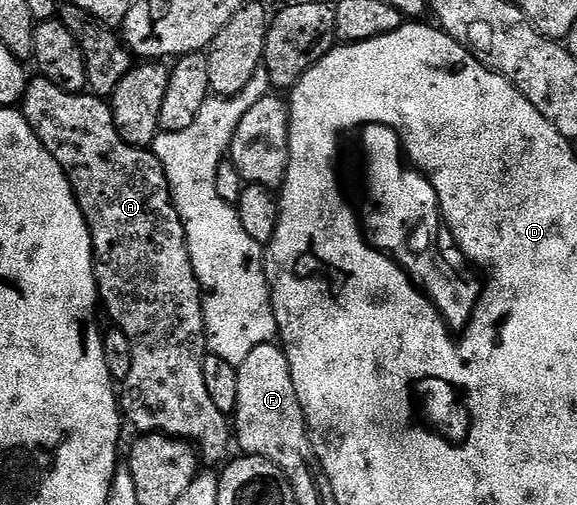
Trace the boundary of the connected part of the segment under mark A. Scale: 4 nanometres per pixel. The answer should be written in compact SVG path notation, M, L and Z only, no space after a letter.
M37 76L30 81L29 86L25 89L25 97L19 103L19 109L31 124L33 131L36 132L37 139L43 144L43 148L47 148L47 152L51 152L51 156L55 156L59 168L63 168L63 172L69 177L73 195L77 197L77 203L83 212L91 236L93 275L97 281L97 296L100 305L103 307L104 313L105 310L109 313L109 318L113 321L110 323L116 329L121 330L131 344L131 372L127 372L127 380L119 394L119 405L124 421L128 425L130 422L137 429L137 432L167 434L171 438L184 438L194 443L199 451L199 458L202 463L221 461L221 463L224 463L230 457L231 422L225 413L219 408L215 408L215 400L211 400L211 396L207 392L207 383L203 380L203 360L207 353L207 343L205 341L205 317L203 316L203 304L201 303L201 289L189 259L185 229L181 223L177 205L173 203L173 194L169 190L169 181L163 172L163 164L153 154L152 149L141 149L124 142L123 136L118 132L113 119L112 105L106 99L99 98L92 92L72 94L63 88L59 88L51 80Z

